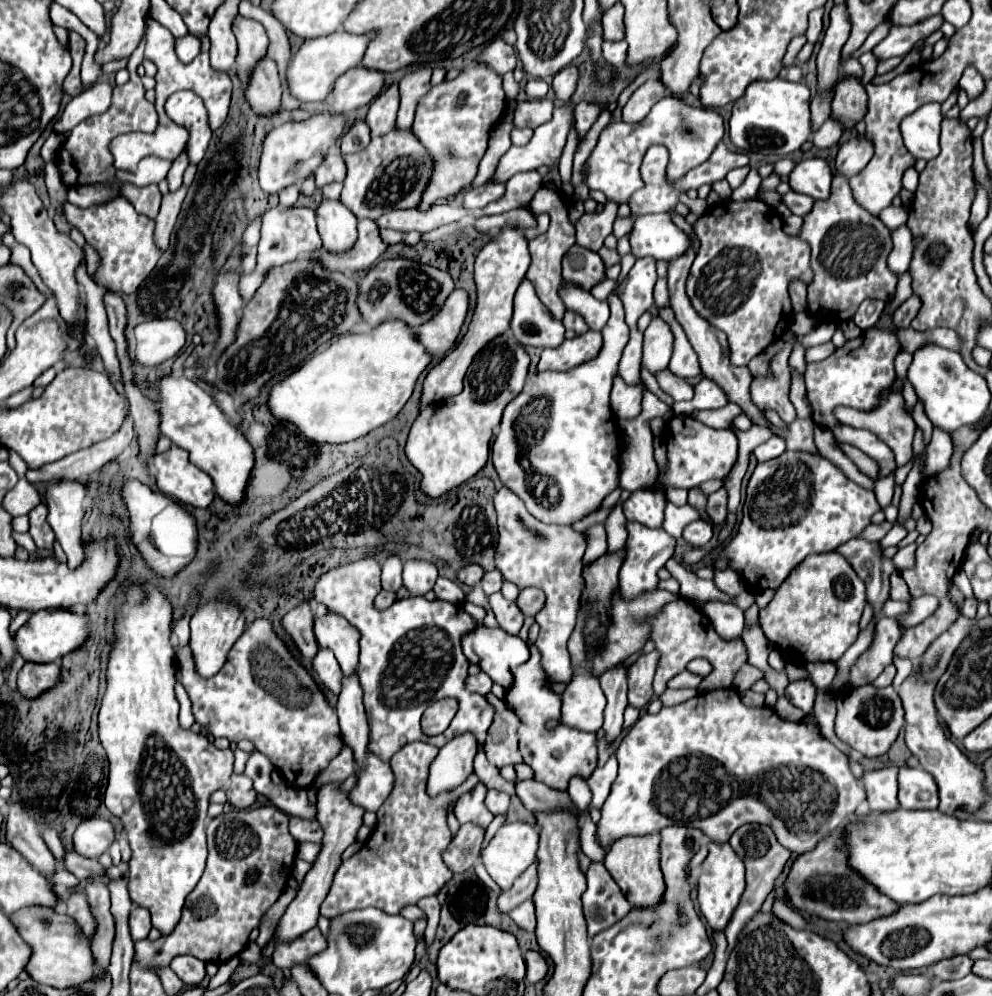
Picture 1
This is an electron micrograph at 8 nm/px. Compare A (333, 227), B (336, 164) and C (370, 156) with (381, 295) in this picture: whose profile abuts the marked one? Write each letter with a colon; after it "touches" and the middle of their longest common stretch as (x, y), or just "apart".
A: apart
B: apart
C: apart

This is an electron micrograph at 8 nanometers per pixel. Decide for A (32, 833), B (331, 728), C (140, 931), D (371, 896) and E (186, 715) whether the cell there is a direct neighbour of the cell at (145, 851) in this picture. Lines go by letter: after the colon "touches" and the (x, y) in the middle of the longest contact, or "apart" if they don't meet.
A: apart
B: touches (177, 664)
C: touches (148, 911)
D: apart
E: touches (178, 705)

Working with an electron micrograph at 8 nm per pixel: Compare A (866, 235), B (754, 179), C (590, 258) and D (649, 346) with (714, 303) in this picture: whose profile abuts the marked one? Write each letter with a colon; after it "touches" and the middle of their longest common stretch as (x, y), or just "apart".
A: touches (809, 257)
B: touches (744, 200)
C: apart
D: apart

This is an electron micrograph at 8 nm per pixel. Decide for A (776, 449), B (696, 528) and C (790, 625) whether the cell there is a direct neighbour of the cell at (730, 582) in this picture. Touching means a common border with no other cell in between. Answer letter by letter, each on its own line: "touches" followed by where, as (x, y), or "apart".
A: apart
B: apart
C: apart

